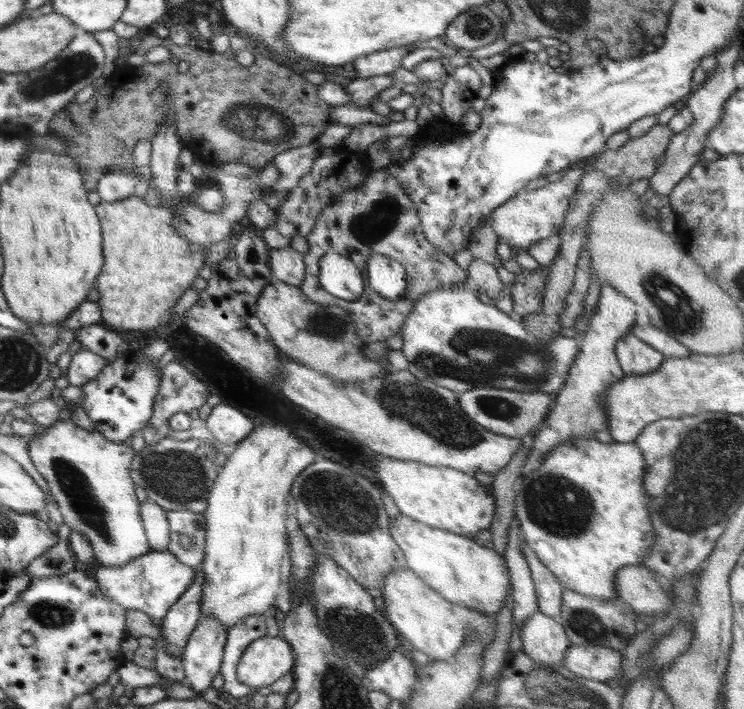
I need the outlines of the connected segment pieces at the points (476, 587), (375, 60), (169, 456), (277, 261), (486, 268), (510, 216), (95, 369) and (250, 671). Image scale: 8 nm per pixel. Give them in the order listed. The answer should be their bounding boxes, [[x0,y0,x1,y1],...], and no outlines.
[[388,514,511,616],[352,46,412,79],[129,436,228,514],[268,245,306,288],[467,259,508,302],[488,165,588,250],[65,350,108,386],[236,635,294,688]]

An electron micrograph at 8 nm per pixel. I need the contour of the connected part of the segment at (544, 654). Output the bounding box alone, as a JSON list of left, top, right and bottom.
[519,609,569,666]

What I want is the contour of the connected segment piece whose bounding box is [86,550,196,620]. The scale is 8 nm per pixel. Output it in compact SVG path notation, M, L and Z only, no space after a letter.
M168 550L152 551L126 562L123 566L108 567L98 563L92 565L94 568L86 571L86 574L96 580L104 596L108 596L125 610L141 610L154 620L167 616L168 609L188 590L196 575L195 568L180 565Z

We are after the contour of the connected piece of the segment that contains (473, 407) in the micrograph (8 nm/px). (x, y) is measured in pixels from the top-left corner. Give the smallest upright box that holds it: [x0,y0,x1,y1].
[458,387,553,439]

